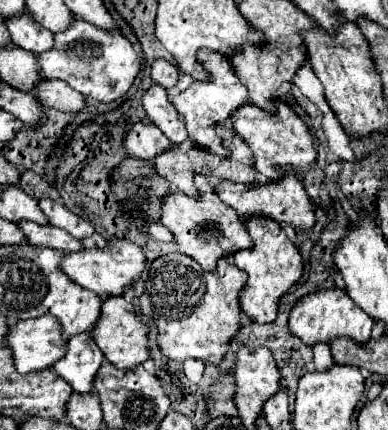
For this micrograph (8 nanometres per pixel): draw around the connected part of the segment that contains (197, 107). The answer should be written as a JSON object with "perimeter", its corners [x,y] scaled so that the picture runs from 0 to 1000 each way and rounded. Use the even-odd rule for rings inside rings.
{"perimeter":[[[518,116],[513,121],[513,144],[528,153],[528,163],[544,172],[549,186],[492,195],[477,214],[466,214],[461,223],[446,228],[446,247],[472,270],[487,321],[513,344],[554,353],[564,363],[590,363],[590,349],[575,344],[575,321],[559,316],[554,293],[559,288],[585,288],[611,251],[621,251],[631,237],[642,242],[642,219],[637,219],[637,205],[621,195],[621,186],[611,186],[611,172],[601,167],[601,153],[590,149],[590,140],[575,126]]]}

